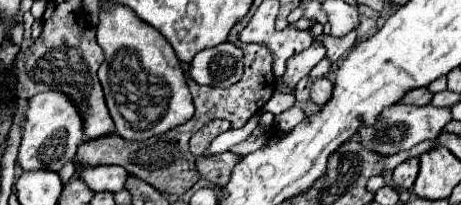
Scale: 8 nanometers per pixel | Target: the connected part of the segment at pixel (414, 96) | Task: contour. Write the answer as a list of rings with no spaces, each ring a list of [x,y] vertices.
[[[421,87],[421,89],[415,89],[415,91],[409,91],[401,103],[407,103],[407,105],[429,105],[433,99],[433,93],[427,89],[427,87]]]

